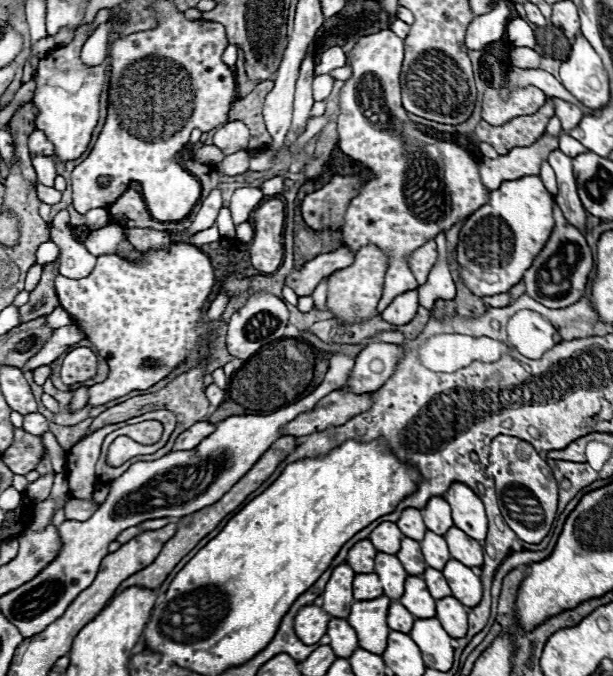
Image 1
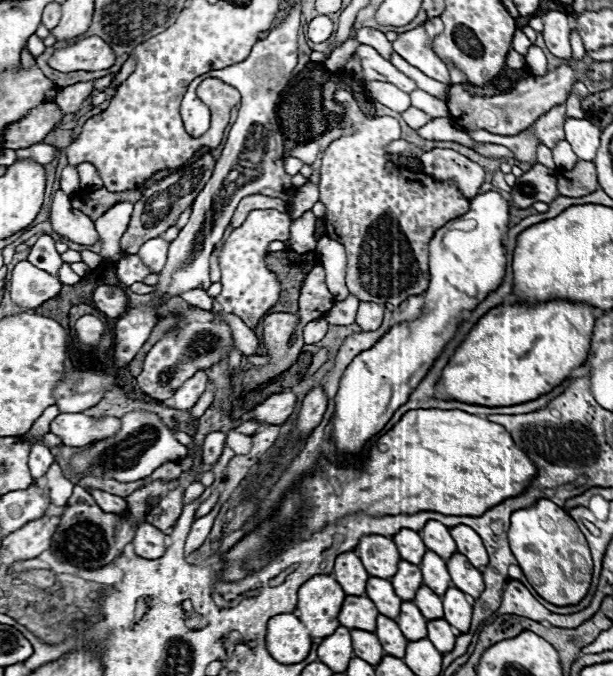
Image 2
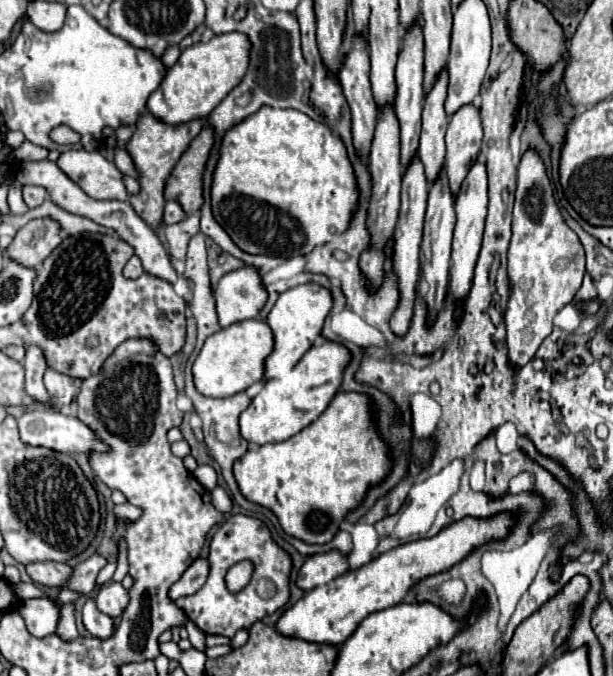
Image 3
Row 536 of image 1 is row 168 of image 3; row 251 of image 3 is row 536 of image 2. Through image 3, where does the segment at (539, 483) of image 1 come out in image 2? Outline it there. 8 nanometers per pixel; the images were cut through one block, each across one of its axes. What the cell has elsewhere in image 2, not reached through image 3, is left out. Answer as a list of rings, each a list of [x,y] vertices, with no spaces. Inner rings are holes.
[[[542,498],[530,508],[516,510],[512,514],[508,540],[518,566],[544,600],[556,606],[570,606],[588,594],[592,578],[590,550],[578,524],[574,524],[564,508]]]

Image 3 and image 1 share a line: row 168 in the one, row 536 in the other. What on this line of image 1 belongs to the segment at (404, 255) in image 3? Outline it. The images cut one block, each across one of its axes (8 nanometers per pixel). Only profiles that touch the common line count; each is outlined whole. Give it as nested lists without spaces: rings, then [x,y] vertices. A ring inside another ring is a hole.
[[[416,508],[404,510],[402,516],[400,516],[400,520],[396,524],[398,524],[398,528],[402,530],[402,534],[406,538],[412,538],[412,540],[418,540],[420,542],[422,536],[426,534],[426,526],[422,522],[422,514]]]

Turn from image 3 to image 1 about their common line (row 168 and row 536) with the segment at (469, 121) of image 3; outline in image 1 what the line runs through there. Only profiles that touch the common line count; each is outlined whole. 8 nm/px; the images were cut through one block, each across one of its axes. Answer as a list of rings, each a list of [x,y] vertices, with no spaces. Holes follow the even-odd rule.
[[[452,526],[450,532],[446,534],[446,542],[454,560],[470,568],[482,566],[482,546],[476,540],[470,540],[470,536],[466,536],[462,530]]]

